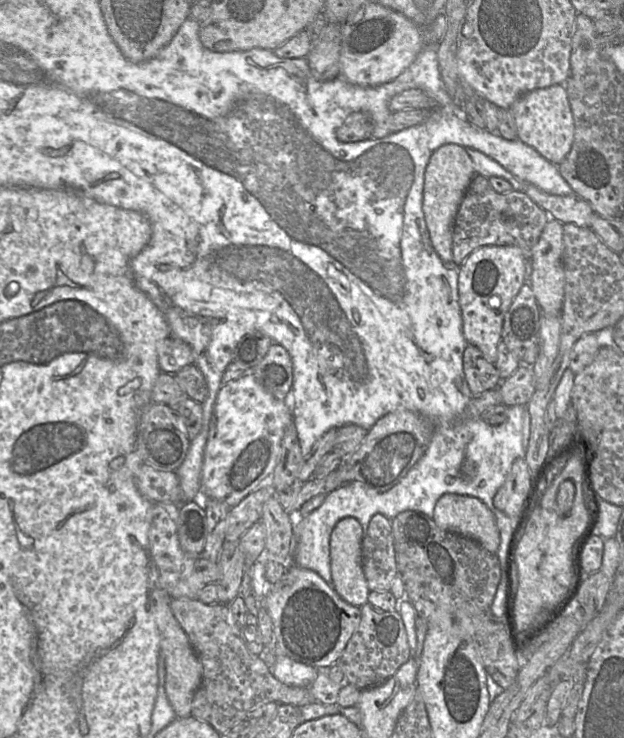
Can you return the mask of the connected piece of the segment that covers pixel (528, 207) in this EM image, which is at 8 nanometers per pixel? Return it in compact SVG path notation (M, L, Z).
M476 174L471 180L459 205L453 227L453 265L461 266L476 249L489 245L513 245L522 250L525 258L525 282L529 282L533 249L550 218L550 214L536 204L525 192L512 189L498 193L489 179Z

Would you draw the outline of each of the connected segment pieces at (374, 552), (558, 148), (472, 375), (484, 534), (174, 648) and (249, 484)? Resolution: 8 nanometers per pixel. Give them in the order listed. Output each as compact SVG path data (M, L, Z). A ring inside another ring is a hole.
M375 514L362 540L362 566L370 591L390 591L397 576L391 520Z
M564 84L538 88L523 94L510 107L517 139L534 148L555 165L559 165L569 153L574 140L574 118Z
M475 345L466 346L462 364L465 379L473 396L499 387L502 379L495 364L488 362Z
M445 494L435 505L432 519L442 529L477 541L491 553L500 546L500 532L494 514L478 498Z
M170 598L169 602L157 602L155 620L161 635L160 654L166 670L164 689L177 718L181 719L191 716L193 700L202 681L203 668L188 636L172 613L171 600Z
M252 374L222 385L215 403L205 448L202 468L203 497L225 502L230 508L238 505L247 495L265 485L279 461L282 439L292 422L292 412L284 400L268 393Z

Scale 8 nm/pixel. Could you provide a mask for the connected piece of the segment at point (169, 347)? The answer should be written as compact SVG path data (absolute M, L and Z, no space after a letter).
M171 335L159 343L158 361L161 372L175 375L194 364L194 353L186 342Z

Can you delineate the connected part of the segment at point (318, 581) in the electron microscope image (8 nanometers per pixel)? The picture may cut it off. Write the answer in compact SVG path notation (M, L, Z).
M290 565L287 572L277 584L269 586L261 605L268 612L275 636L275 655L286 656L298 663L314 667L316 669L329 669L338 664L343 651L357 630L361 611L359 607L345 602L334 590L332 585L326 582L317 572Z

